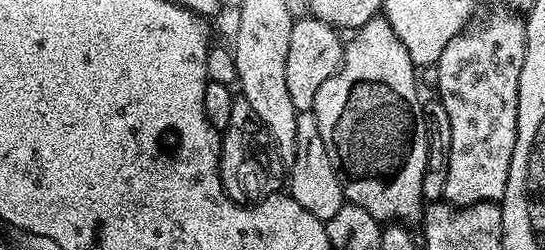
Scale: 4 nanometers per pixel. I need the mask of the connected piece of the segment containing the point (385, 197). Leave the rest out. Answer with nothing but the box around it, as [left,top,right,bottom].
[312,16,430,224]

